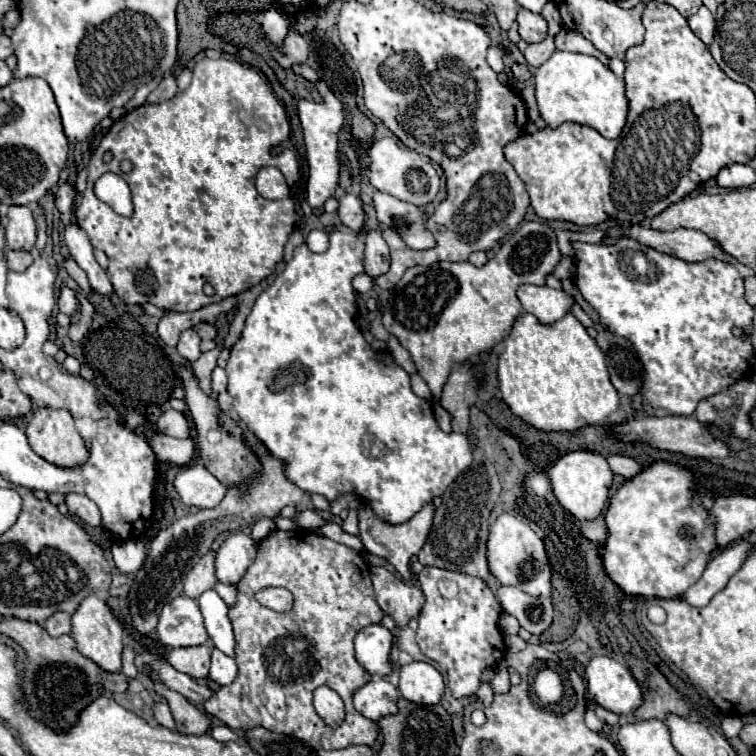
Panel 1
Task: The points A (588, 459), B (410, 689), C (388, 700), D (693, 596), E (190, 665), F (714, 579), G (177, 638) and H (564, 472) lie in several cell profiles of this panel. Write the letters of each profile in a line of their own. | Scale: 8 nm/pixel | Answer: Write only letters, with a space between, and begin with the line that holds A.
A H
B
C
D F
E
G

